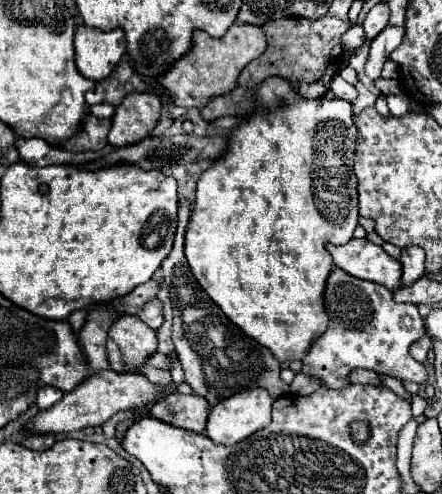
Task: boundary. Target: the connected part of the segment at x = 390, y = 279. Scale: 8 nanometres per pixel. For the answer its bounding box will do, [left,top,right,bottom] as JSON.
[327,237,401,291]

